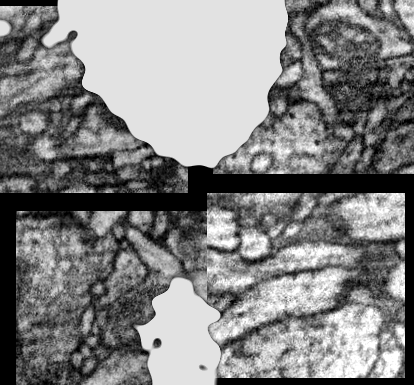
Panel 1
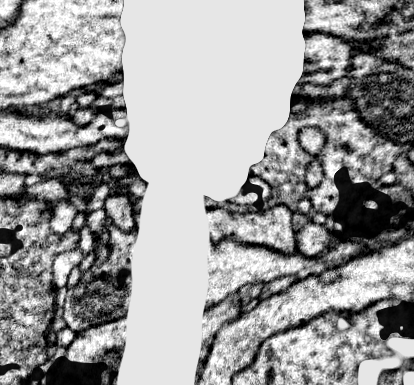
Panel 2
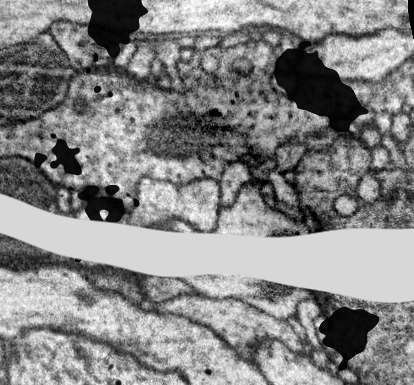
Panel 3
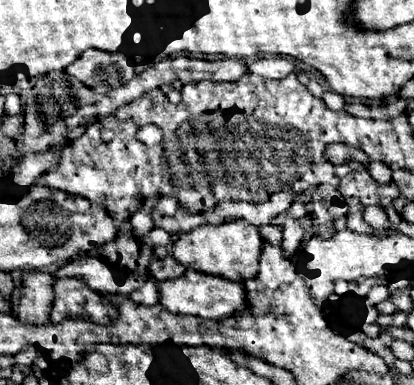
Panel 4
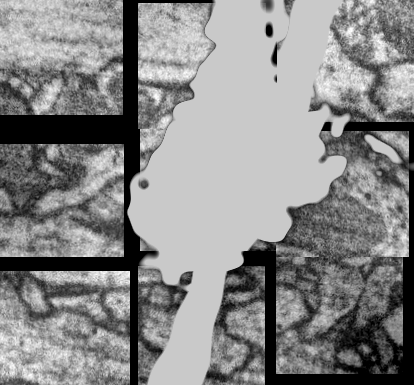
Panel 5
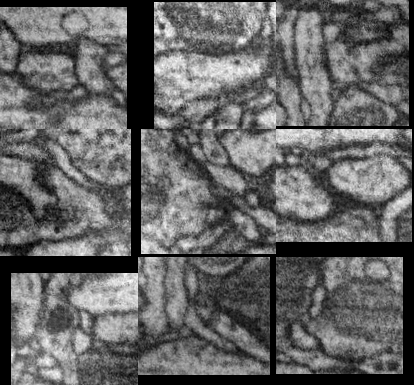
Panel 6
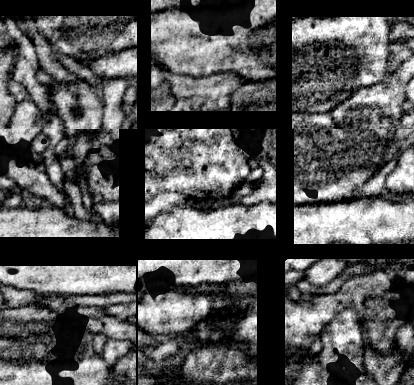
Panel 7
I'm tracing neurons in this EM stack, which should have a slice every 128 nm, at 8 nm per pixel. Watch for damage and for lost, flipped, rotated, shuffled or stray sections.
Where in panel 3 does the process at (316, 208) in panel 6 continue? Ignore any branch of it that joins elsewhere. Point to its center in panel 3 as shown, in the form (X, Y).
(244, 327)

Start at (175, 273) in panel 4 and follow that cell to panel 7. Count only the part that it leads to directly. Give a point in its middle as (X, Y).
(323, 271)

